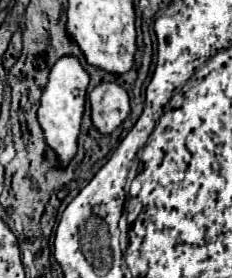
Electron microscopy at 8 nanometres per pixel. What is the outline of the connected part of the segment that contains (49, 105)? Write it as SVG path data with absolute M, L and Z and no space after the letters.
M61 56L55 66L51 68L49 82L43 90L41 96L41 106L39 106L39 124L45 132L45 142L59 154L59 164L65 166L77 152L77 136L79 136L79 126L81 126L81 116L85 112L85 94L89 86L89 74L81 66L77 56Z

